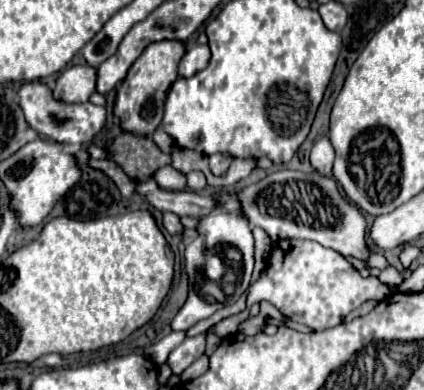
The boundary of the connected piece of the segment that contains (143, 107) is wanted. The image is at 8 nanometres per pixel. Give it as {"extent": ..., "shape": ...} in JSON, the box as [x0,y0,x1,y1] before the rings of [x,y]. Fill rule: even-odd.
{"extent":[114,42,184,136],"shape":[[[156,42],[140,54],[140,58],[128,70],[128,76],[120,82],[114,102],[114,118],[120,120],[120,128],[124,132],[136,136],[150,136],[162,122],[162,108],[166,100],[166,92],[178,76],[178,62],[184,54],[182,42]]]}

